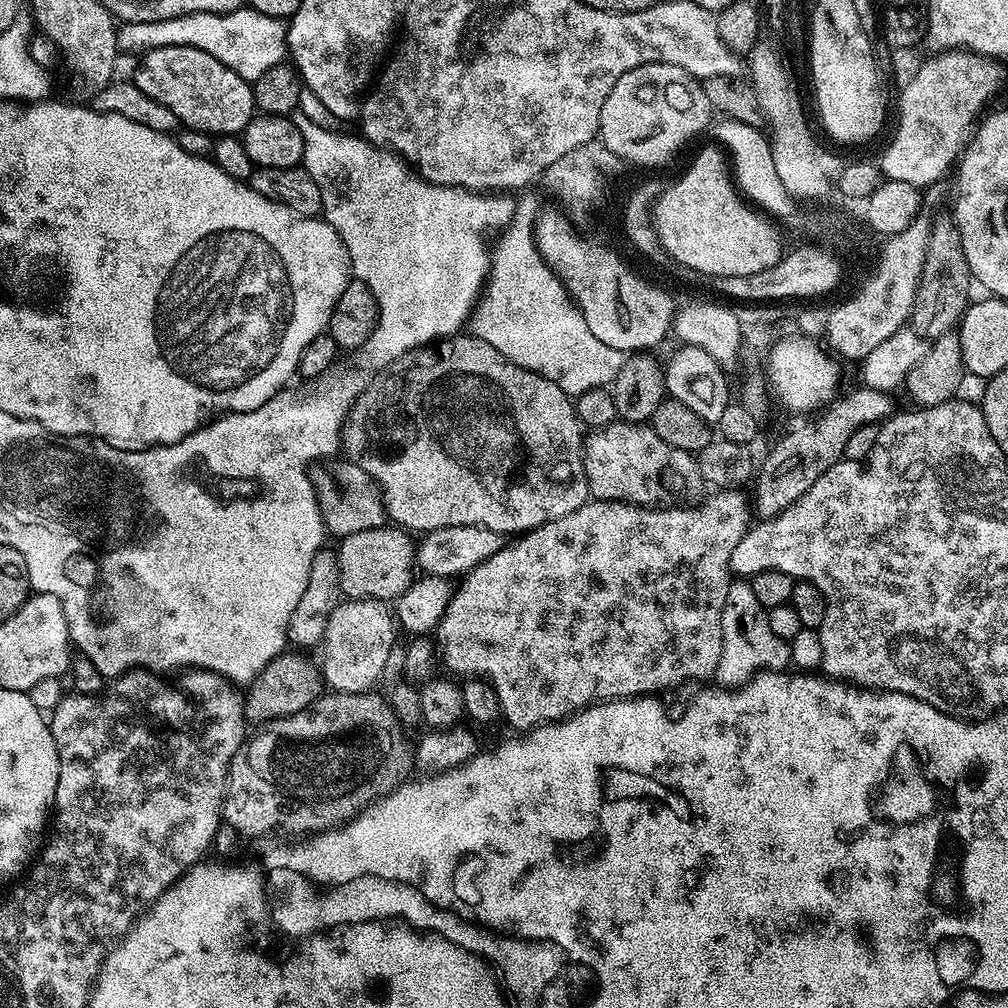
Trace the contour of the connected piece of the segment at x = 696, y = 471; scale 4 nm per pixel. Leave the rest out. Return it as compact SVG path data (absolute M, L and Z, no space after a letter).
M617 422L595 429L584 441L584 469L588 479L588 494L593 500L617 500L642 508L682 508L693 503L695 480L700 476L700 461L693 453L674 450L658 438L650 426Z

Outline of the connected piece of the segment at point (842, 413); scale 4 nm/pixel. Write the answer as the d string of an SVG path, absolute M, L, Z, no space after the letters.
M857 386L853 392L848 392L845 396L837 395L823 411L816 414L821 416L813 415L808 418L813 420L790 429L769 450L764 465L761 463L755 473L756 493L750 496L750 504L755 515L757 512L760 520L769 520L794 502L798 502L798 498L802 498L802 494L806 494L810 486L814 486L814 482L818 482L818 478L822 478L822 474L830 470L830 466L844 459L846 442L850 439L850 434L858 430L858 426L880 424L893 415L892 399L889 393Z

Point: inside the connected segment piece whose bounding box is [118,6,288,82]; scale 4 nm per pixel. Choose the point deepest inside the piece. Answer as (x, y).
(251, 43)

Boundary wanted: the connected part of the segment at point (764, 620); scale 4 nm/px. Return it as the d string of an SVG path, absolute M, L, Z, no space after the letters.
M734 582L728 587L726 606L722 610L722 638L724 649L714 680L725 690L739 690L760 672L782 672L791 665L789 641L778 638L778 634L770 630L767 611L755 597L751 583Z

